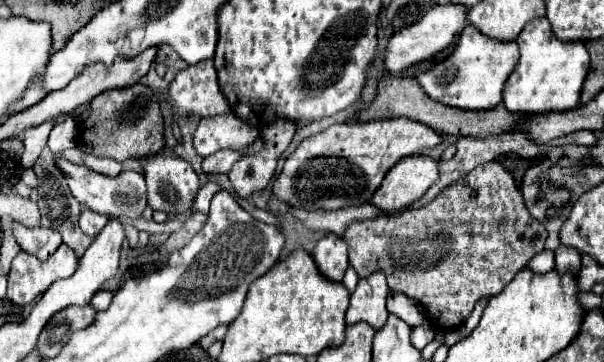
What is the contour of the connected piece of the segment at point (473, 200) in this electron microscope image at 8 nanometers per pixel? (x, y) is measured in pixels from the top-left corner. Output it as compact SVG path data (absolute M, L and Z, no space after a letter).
M492 161L478 165L462 179L450 183L434 201L420 209L354 221L342 239L348 245L350 265L360 277L382 271L388 287L414 299L428 313L426 317L436 329L456 329L470 317L480 299L498 293L502 285L508 285L508 281L544 249L546 235L544 225L528 213L514 177L500 163Z

